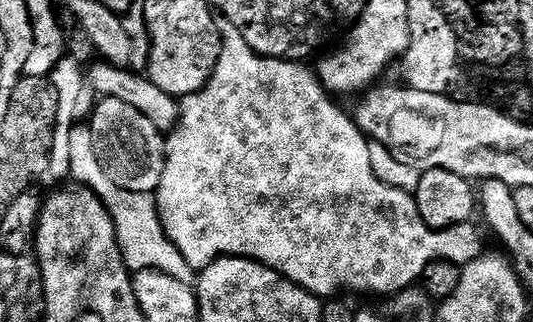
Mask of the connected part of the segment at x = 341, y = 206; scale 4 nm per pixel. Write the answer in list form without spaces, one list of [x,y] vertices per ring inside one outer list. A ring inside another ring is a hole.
[[[222,21],[218,23],[218,35],[222,38],[222,52],[218,64],[203,91],[197,91],[185,96],[180,106],[182,115],[178,125],[166,139],[166,164],[164,177],[160,177],[160,185],[156,192],[158,200],[158,215],[162,218],[164,229],[168,237],[180,253],[184,253],[184,261],[192,265],[196,273],[201,273],[217,259],[226,255],[251,259],[257,263],[268,265],[273,271],[280,272],[285,279],[300,285],[308,293],[317,295],[326,301],[331,297],[338,297],[341,291],[355,291],[358,295],[394,295],[405,287],[410,287],[421,280],[424,269],[438,259],[447,259],[449,263],[465,265],[476,261],[484,253],[482,235],[474,228],[473,222],[461,223],[455,227],[447,227],[444,231],[434,231],[420,217],[417,198],[409,191],[401,191],[399,187],[390,187],[372,169],[370,156],[371,140],[362,134],[360,128],[354,124],[353,118],[346,115],[337,107],[329,91],[322,86],[317,74],[310,71],[298,61],[289,59],[265,59],[257,55],[240,37],[240,29],[236,25]]]

